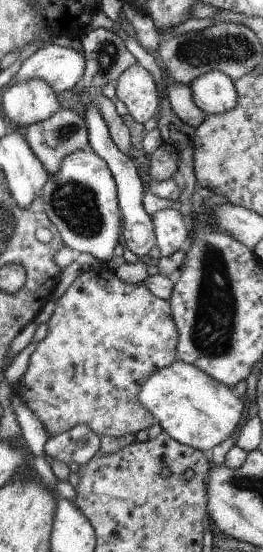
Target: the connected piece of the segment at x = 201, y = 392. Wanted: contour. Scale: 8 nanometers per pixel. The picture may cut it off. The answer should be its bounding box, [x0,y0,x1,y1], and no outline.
[137,360,244,452]

